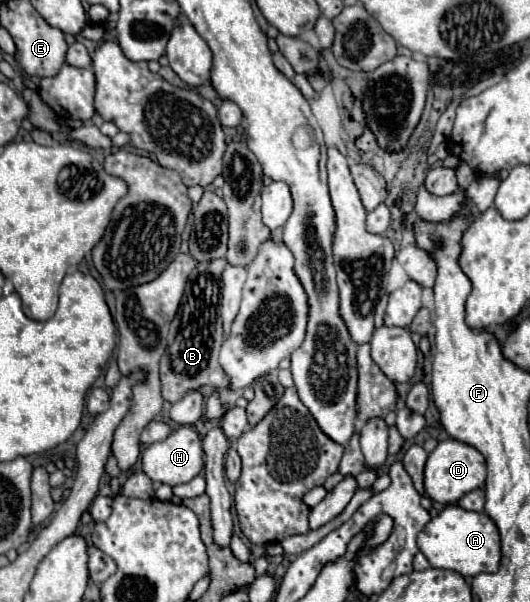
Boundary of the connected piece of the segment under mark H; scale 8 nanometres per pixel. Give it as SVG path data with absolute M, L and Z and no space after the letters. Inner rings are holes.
M177 427L165 441L153 443L143 451L143 471L155 481L155 483L167 483L167 485L181 485L191 481L203 471L203 447L201 447L201 435L193 427Z

